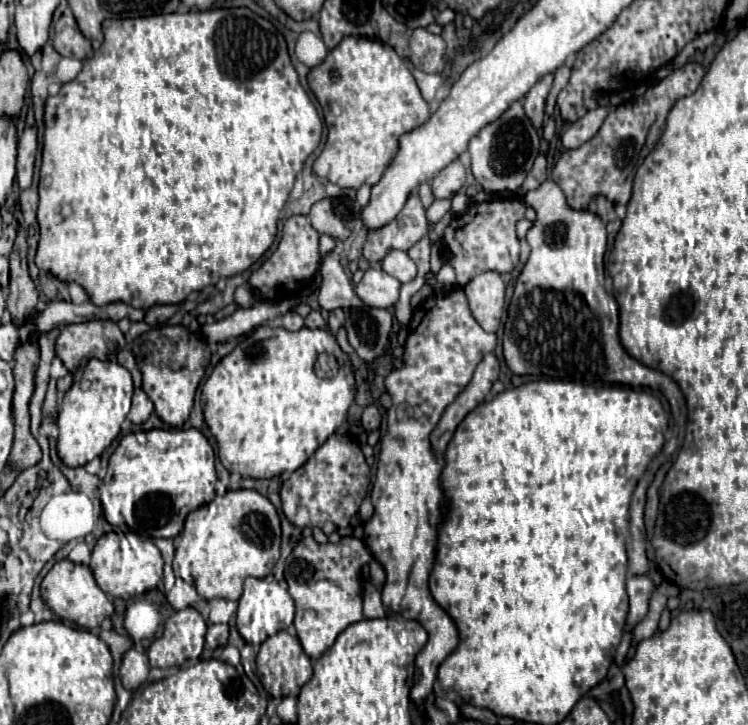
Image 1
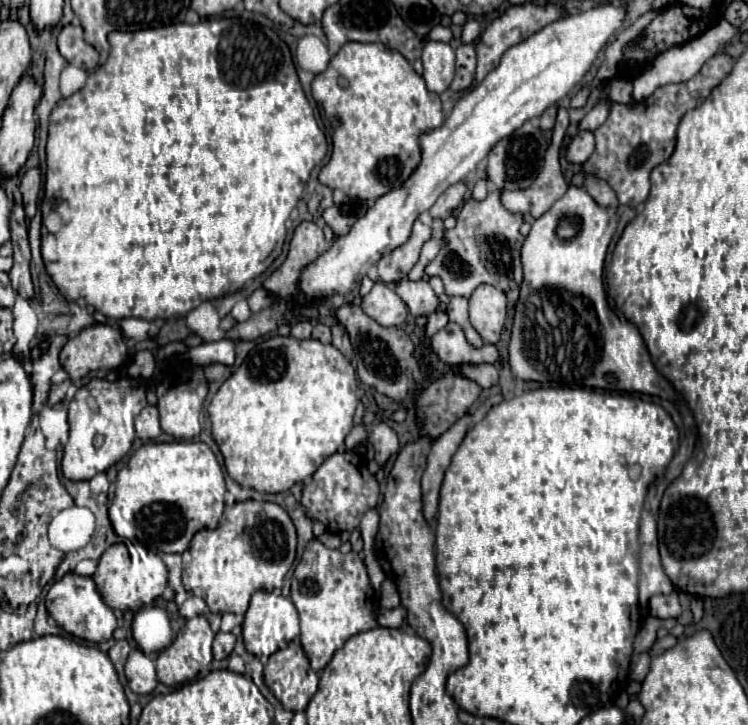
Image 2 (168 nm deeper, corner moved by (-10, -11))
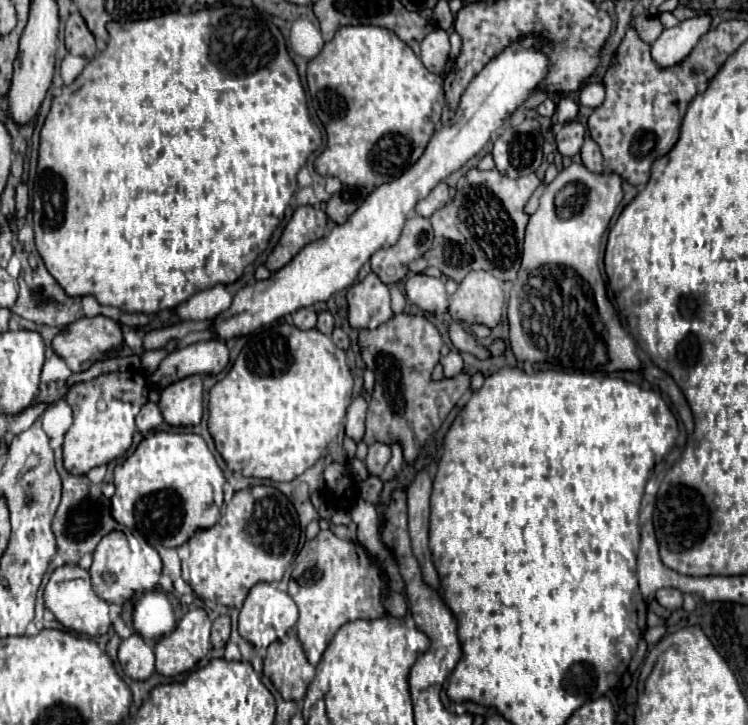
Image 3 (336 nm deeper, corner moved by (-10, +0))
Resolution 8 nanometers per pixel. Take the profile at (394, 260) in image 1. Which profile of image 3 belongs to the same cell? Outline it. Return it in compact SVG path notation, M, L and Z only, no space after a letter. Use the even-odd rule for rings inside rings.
M410 274L406 280L406 296L422 312L444 314L448 310L448 294L442 280L426 274Z

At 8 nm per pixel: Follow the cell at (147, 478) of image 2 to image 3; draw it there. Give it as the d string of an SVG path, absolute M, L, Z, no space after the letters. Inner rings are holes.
M152 432L122 464L116 464L114 468L116 492L112 496L112 516L134 534L144 536L148 544L176 548L182 546L196 530L210 528L218 522L224 482L224 474L202 436L192 432Z

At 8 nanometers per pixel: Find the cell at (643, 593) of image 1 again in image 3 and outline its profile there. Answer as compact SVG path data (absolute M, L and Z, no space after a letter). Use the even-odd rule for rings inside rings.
M660 588L656 592L656 602L668 610L676 610L682 606L682 592L676 588Z

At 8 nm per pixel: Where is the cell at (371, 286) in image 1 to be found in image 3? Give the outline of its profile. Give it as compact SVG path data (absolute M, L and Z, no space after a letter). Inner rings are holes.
M372 272L362 282L354 284L348 294L348 320L354 328L376 328L392 318L390 290Z

